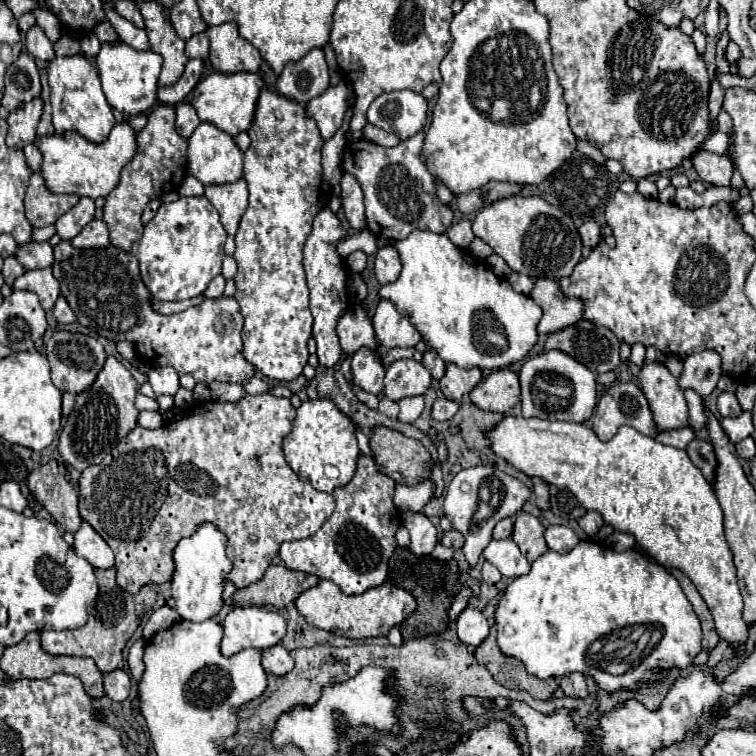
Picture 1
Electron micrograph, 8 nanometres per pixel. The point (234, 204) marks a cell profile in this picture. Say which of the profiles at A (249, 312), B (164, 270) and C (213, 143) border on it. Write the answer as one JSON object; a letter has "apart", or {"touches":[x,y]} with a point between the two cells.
{"A":{"touches":[247,205]},"B":{"touches":[217,213]},"C":{"touches":[224,183]}}

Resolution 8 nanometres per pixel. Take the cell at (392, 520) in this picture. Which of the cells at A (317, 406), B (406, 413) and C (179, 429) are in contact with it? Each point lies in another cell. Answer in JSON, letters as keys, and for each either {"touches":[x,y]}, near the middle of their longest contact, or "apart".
{"A":{"touches":[351,478]},"B":"apart","C":{"touches":[314,533]}}

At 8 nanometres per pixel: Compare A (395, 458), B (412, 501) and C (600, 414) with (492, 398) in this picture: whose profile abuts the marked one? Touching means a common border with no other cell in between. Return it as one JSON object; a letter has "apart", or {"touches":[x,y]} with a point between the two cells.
{"A":"apart","B":"apart","C":"apart"}

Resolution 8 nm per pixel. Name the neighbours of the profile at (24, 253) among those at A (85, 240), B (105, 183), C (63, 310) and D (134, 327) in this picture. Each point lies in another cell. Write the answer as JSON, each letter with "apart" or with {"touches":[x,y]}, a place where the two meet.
{"A":"apart","B":"apart","C":"apart","D":{"touches":[53,257]}}

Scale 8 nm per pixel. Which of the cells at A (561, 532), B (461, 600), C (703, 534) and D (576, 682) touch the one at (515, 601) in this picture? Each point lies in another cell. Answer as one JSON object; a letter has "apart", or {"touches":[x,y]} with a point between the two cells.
{"A":{"touches":[563,553]},"B":"apart","C":{"touches":[658,563]},"D":{"touches":[572,673]}}

